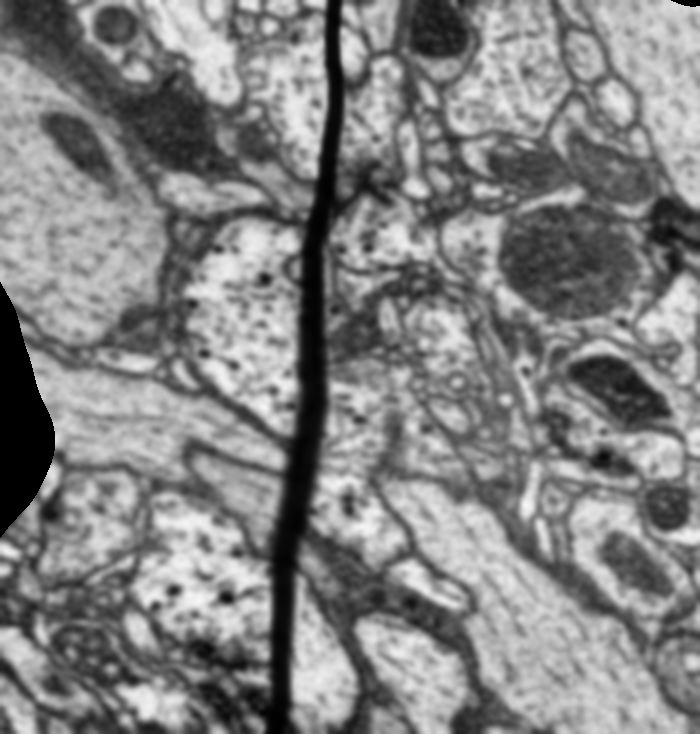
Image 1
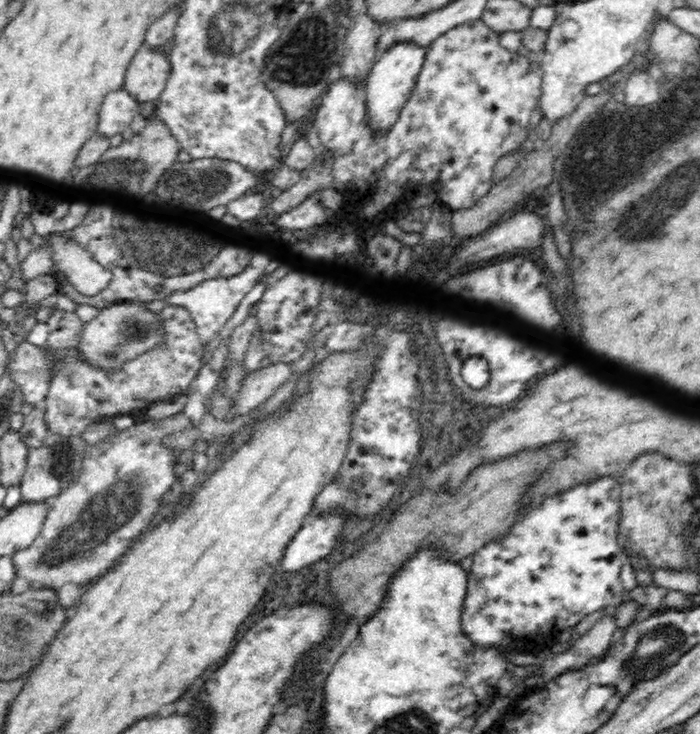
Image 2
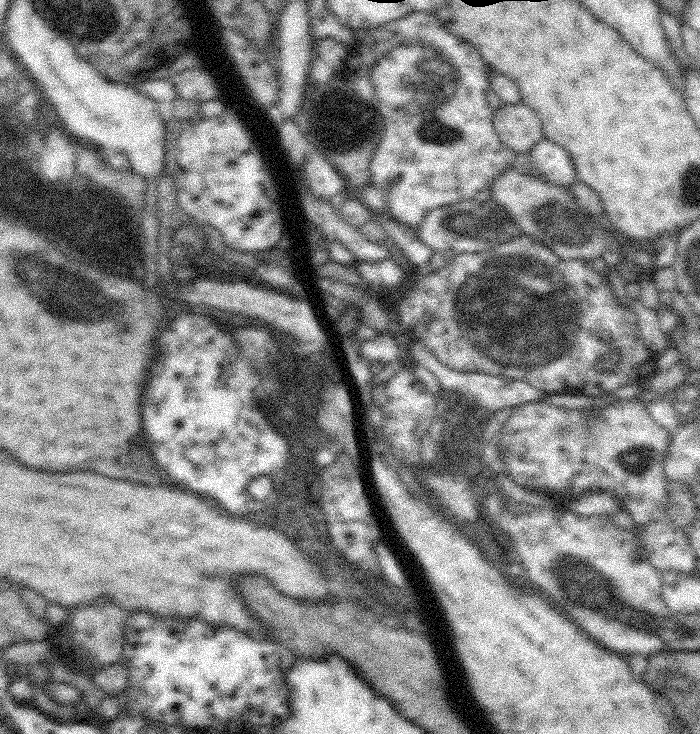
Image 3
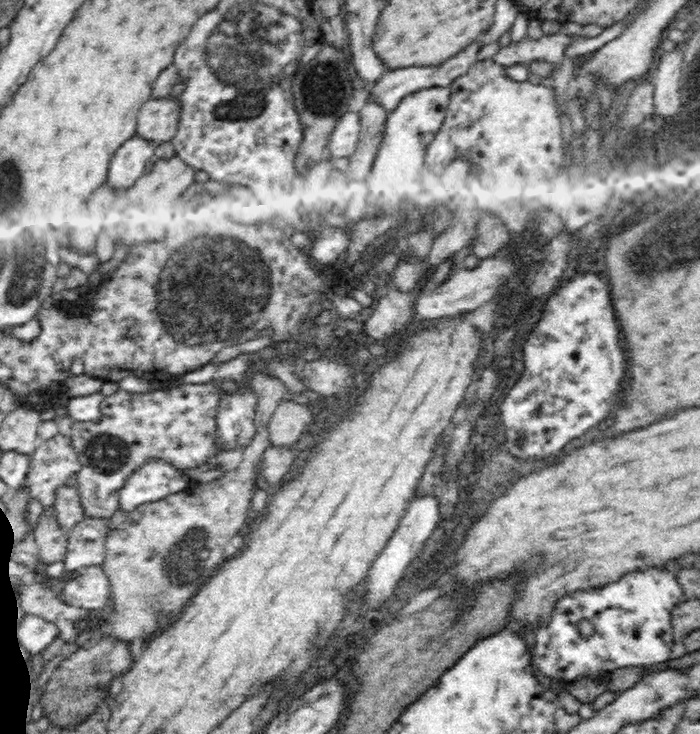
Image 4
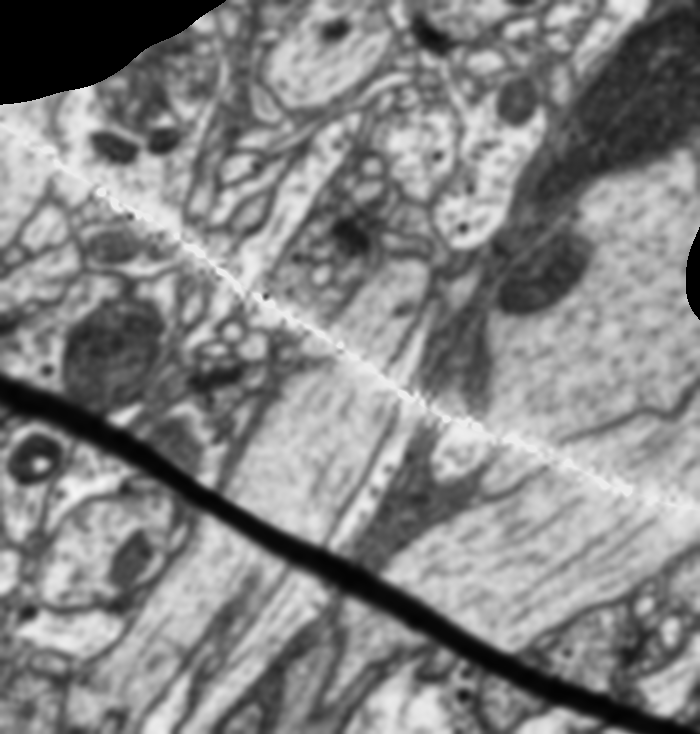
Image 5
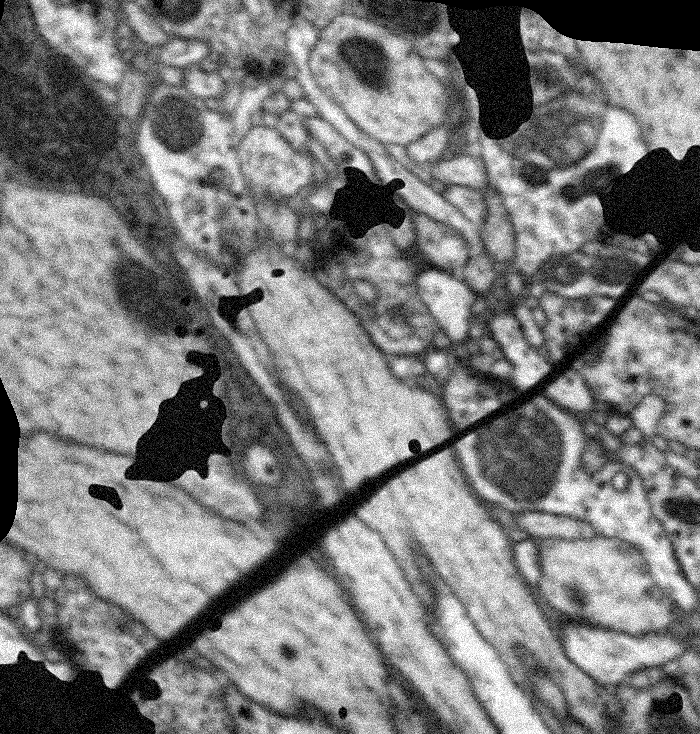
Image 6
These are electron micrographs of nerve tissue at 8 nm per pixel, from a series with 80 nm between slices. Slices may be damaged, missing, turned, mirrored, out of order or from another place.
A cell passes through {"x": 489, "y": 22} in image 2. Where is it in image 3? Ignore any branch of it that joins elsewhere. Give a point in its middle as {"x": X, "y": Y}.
{"x": 202, "y": 84}

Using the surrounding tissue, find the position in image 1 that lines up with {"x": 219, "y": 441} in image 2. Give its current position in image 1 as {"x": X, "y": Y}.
{"x": 510, "y": 484}

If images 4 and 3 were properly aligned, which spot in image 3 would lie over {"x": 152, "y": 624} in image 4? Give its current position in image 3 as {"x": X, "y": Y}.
{"x": 613, "y": 638}

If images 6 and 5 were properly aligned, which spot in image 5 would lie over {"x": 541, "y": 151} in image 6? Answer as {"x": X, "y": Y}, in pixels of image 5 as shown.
{"x": 158, "y": 120}

